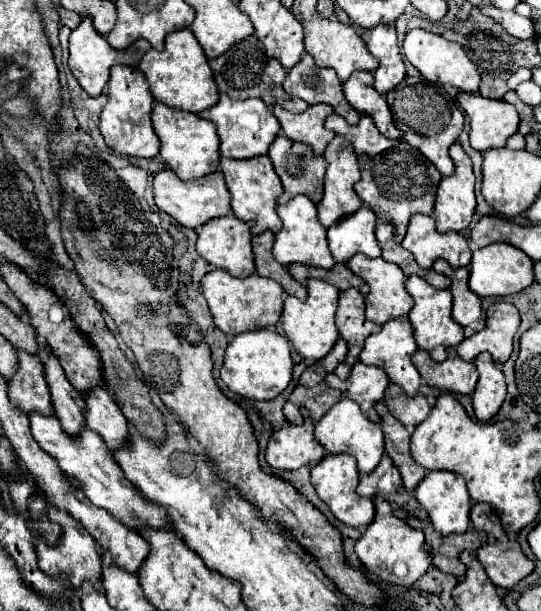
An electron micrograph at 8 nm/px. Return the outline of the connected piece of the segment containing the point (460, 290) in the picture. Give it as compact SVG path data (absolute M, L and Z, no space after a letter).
M437 259L433 269L451 279L449 291L453 293L453 319L463 327L473 327L475 331L481 331L485 327L485 319L481 311L481 299L467 287L469 269L451 269L451 265L443 259Z

